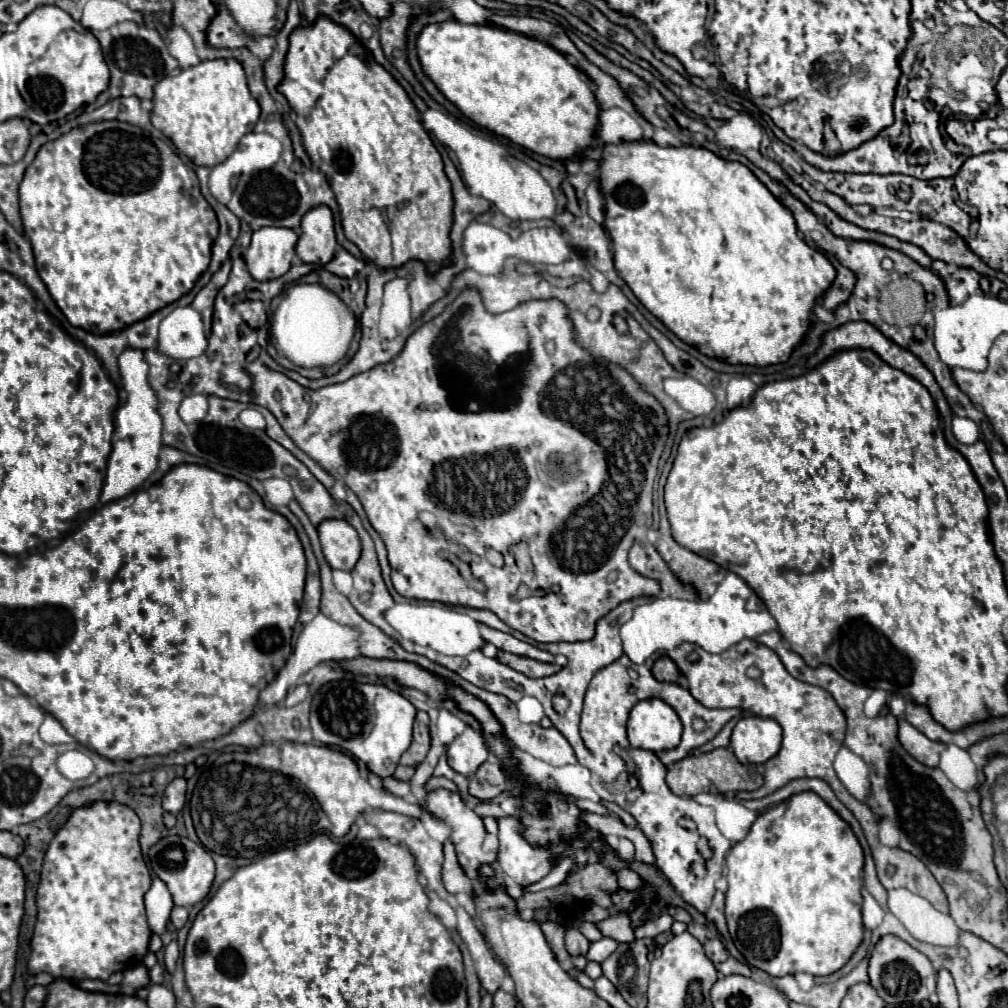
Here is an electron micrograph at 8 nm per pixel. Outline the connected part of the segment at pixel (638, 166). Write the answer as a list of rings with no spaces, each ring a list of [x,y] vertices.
[[[622,142],[618,146],[608,144],[602,150],[602,166],[600,166],[600,190],[606,198],[606,222],[604,230],[610,234],[614,244],[614,264],[618,274],[626,280],[636,298],[650,310],[668,330],[672,330],[682,342],[694,346],[708,358],[716,358],[728,364],[748,364],[748,366],[770,366],[786,362],[796,346],[800,346],[810,330],[810,316],[816,302],[830,290],[836,270],[830,260],[808,246],[796,230],[796,222],[792,212],[774,198],[774,194],[740,162],[728,162],[718,158],[706,148],[694,146],[678,146],[664,148],[654,142]]]

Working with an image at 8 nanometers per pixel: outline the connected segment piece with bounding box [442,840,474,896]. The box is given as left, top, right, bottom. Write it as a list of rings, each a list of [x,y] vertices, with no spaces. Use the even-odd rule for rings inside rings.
[[[450,840],[444,842],[444,866],[442,866],[442,878],[444,878],[444,886],[448,892],[456,894],[456,892],[466,892],[468,896],[472,896],[474,890],[474,882],[466,876],[464,868],[460,866],[458,858],[456,858],[456,850],[454,844]]]

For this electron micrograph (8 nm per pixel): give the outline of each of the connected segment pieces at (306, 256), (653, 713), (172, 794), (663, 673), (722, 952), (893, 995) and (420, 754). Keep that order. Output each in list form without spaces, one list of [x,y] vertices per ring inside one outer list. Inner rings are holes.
[[[312,208],[308,214],[304,214],[300,230],[296,254],[302,258],[302,262],[318,266],[328,264],[336,254],[336,234],[330,208]]]
[[[660,698],[638,702],[630,710],[628,740],[632,748],[650,752],[670,750],[680,742],[682,722],[678,714]]]
[[[174,778],[164,790],[162,806],[164,806],[166,812],[178,814],[184,806],[184,800],[186,800],[186,780],[184,778]]]
[[[662,656],[662,658],[658,658],[654,662],[652,674],[660,682],[676,682],[678,676],[680,676],[680,670],[678,670],[678,666],[668,656]]]
[[[712,938],[712,940],[706,940],[704,944],[704,950],[706,950],[706,956],[714,962],[714,964],[720,964],[728,958],[728,952],[724,948],[724,944],[718,940],[718,938]]]
[[[890,934],[882,936],[876,942],[868,962],[868,976],[870,976],[870,984],[888,1004],[926,1000],[928,994],[934,992],[936,988],[936,970],[932,968],[930,960],[922,952],[906,944],[904,940]]]
[[[418,712],[418,714],[416,714],[416,722],[414,722],[412,744],[410,744],[410,748],[402,754],[400,764],[402,764],[402,766],[416,766],[418,762],[422,762],[422,760],[426,758],[428,748],[430,748],[428,714],[426,714],[426,712]]]

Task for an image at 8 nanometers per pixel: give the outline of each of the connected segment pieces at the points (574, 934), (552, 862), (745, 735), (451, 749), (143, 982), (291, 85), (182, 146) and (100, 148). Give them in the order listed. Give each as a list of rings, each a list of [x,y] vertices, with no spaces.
[[[566,930],[566,948],[572,956],[584,956],[588,944],[590,942],[582,936],[580,930]]]
[[[514,816],[498,818],[498,858],[496,864],[512,876],[520,886],[530,886],[542,880],[558,862],[556,848],[550,844],[530,844],[524,838],[522,822]]]
[[[746,716],[734,730],[730,746],[742,764],[762,764],[780,750],[782,728],[772,718]]]
[[[470,726],[448,746],[448,764],[462,776],[472,776],[488,756],[490,748],[482,732],[476,732]]]
[[[136,966],[132,970],[126,970],[124,980],[122,980],[122,992],[134,994],[134,990],[140,988],[140,986],[148,986],[148,970],[146,970],[146,966]]]
[[[318,16],[310,26],[298,26],[290,34],[290,46],[288,46],[288,52],[286,52],[286,58],[284,58],[284,78],[278,84],[278,92],[286,96],[292,112],[296,114],[296,126],[298,126],[298,130],[302,134],[306,154],[310,156],[312,164],[320,172],[324,172],[326,178],[330,180],[330,186],[332,186],[332,190],[336,194],[336,200],[338,200],[338,206],[340,206],[342,226],[344,226],[346,238],[352,240],[364,252],[364,256],[372,258],[380,268],[402,266],[410,258],[424,260],[430,270],[436,270],[440,262],[446,262],[446,258],[450,254],[448,230],[452,226],[452,192],[450,192],[450,186],[448,186],[448,178],[444,174],[442,158],[440,158],[436,146],[432,144],[430,134],[422,126],[420,112],[416,110],[416,106],[412,104],[412,100],[408,98],[404,88],[394,80],[394,76],[374,60],[372,52],[348,28],[336,24],[328,16]]]
[[[220,58],[220,60],[208,60],[200,62],[196,66],[190,66],[186,70],[180,70],[176,76],[166,76],[154,86],[154,108],[152,108],[152,124],[158,128],[164,136],[172,140],[172,144],[178,148],[180,154],[188,156],[196,166],[216,166],[224,162],[238,146],[240,138],[254,130],[256,120],[260,116],[260,106],[252,98],[244,70],[238,60],[234,58]]]
[[[120,120],[90,122],[78,128],[72,128],[68,134],[62,134],[52,142],[46,142],[38,150],[34,162],[26,168],[24,180],[20,184],[20,216],[24,224],[24,234],[32,242],[38,274],[46,284],[50,296],[54,298],[54,302],[58,304],[58,308],[64,312],[64,316],[72,326],[84,328],[92,334],[110,334],[124,326],[130,326],[132,322],[148,318],[148,314],[164,308],[166,304],[178,300],[180,296],[192,290],[198,276],[208,268],[210,248],[214,238],[218,236],[218,220],[214,210],[210,208],[210,204],[204,200],[202,194],[198,194],[198,206],[196,206],[196,198],[192,190],[194,190],[192,172],[186,168],[180,156],[160,138],[154,138],[150,132],[138,126],[132,126],[128,122],[120,122]]]

